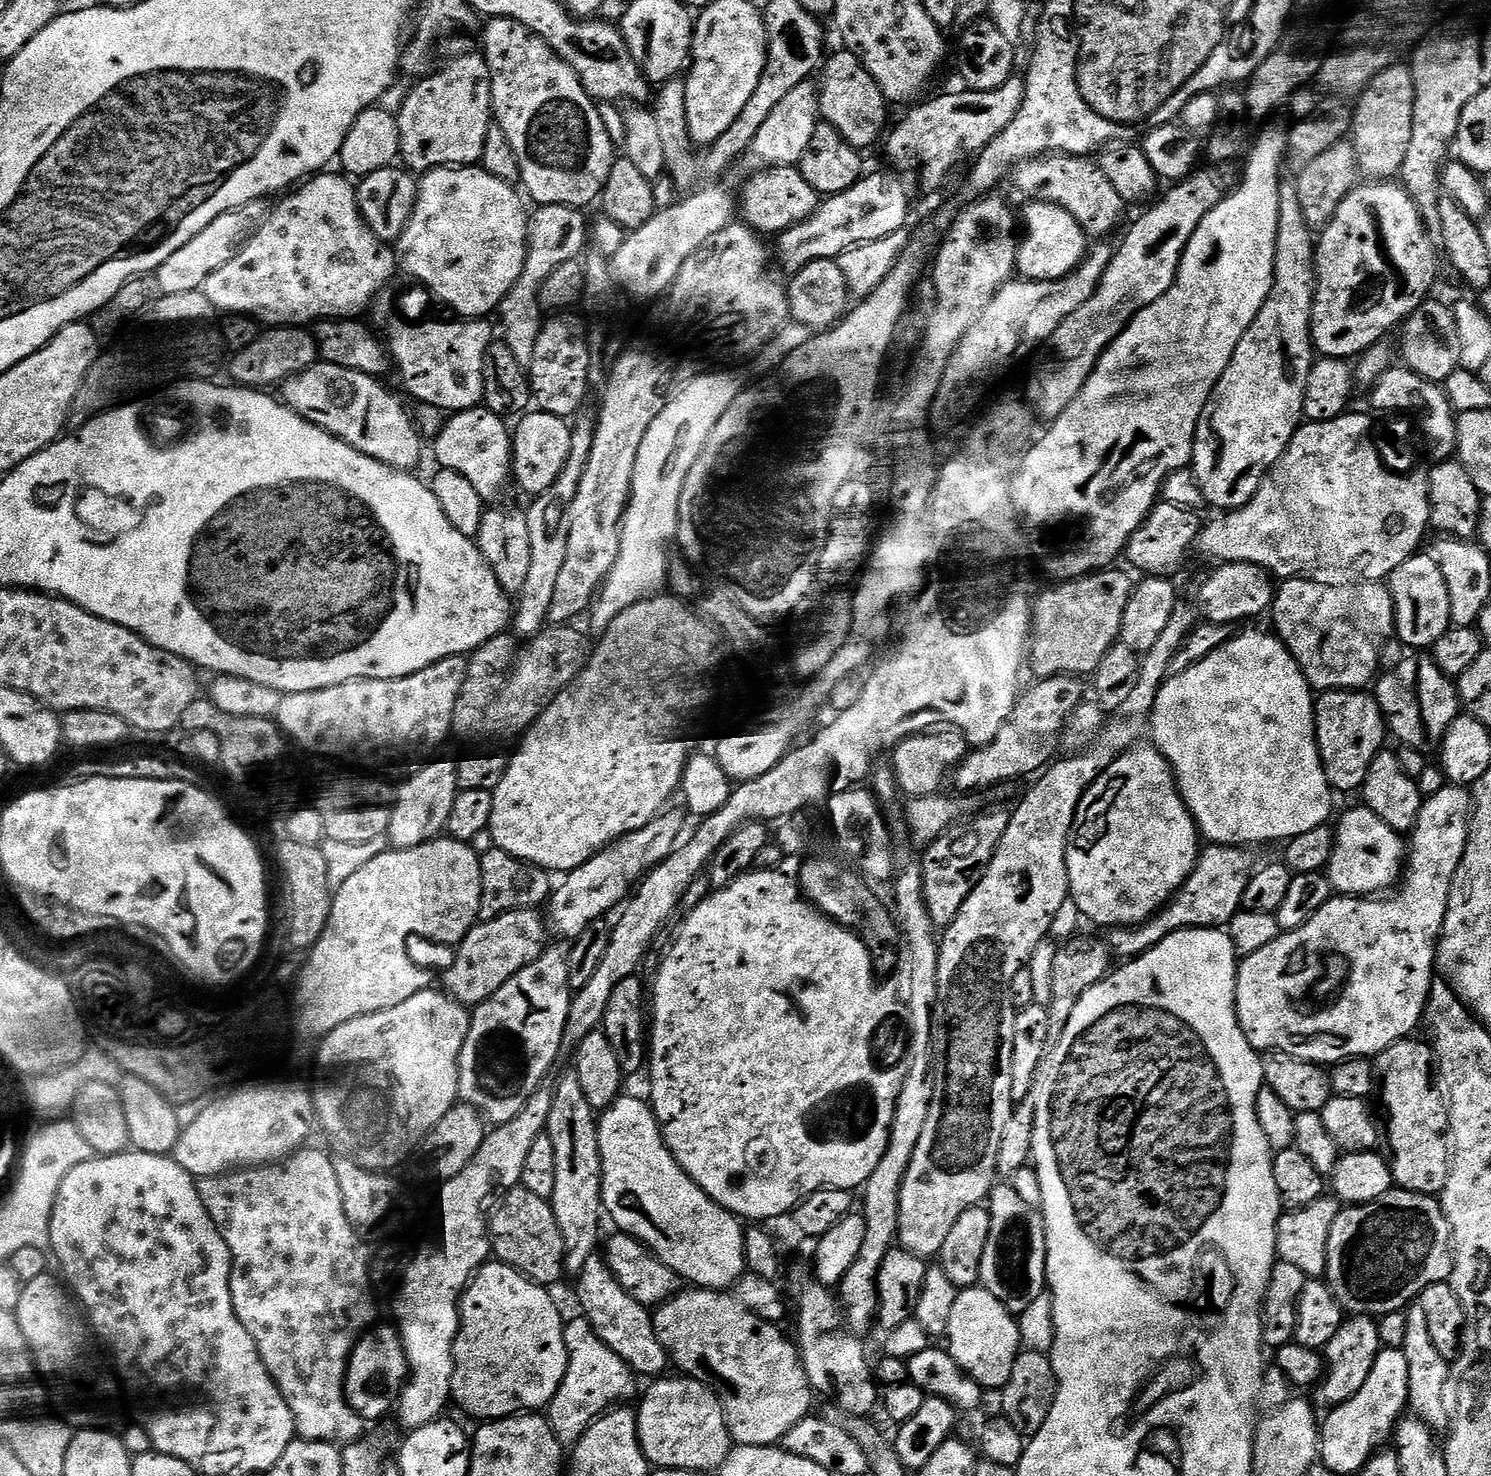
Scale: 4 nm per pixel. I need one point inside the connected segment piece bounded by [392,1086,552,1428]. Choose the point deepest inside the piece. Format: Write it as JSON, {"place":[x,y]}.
{"place":[427,1309]}

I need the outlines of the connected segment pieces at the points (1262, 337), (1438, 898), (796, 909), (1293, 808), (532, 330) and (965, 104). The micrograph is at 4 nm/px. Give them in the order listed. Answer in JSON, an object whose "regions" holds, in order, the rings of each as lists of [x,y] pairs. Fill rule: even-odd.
{"regions":[[[[1284,178],[1280,181],[1280,205],[1278,206],[1278,234],[1276,235],[1276,245],[1274,246],[1274,274],[1272,275],[1272,289],[1262,302],[1262,310],[1258,310],[1258,318],[1250,322],[1246,334],[1238,342],[1222,378],[1214,386],[1202,414],[1198,418],[1198,426],[1194,434],[1194,446],[1192,447],[1192,463],[1190,471],[1200,487],[1201,494],[1204,496],[1204,504],[1213,504],[1220,510],[1235,510],[1246,506],[1254,498],[1258,486],[1263,482],[1265,474],[1272,470],[1272,467],[1282,458],[1290,438],[1294,438],[1296,429],[1300,427],[1304,420],[1304,395],[1306,394],[1306,378],[1310,378],[1310,370],[1314,363],[1314,349],[1312,347],[1312,299],[1316,293],[1316,250],[1314,247],[1313,229],[1306,226],[1306,220],[1302,218],[1302,208],[1298,206],[1298,190],[1296,189],[1295,179]]],[[[1449,786],[1438,790],[1438,794],[1427,797],[1423,801],[1420,814],[1416,819],[1416,827],[1410,833],[1410,851],[1406,856],[1406,879],[1402,886],[1397,887],[1387,898],[1333,895],[1332,899],[1326,902],[1326,906],[1322,906],[1322,910],[1318,910],[1318,914],[1314,914],[1314,918],[1310,918],[1310,922],[1306,922],[1298,930],[1281,934],[1274,942],[1270,942],[1270,946],[1258,950],[1258,954],[1250,954],[1239,961],[1236,969],[1236,1017],[1240,1023],[1240,1029],[1246,1034],[1252,1048],[1261,1054],[1285,1052],[1294,1058],[1308,1060],[1311,1064],[1331,1066],[1340,1063],[1341,1060],[1375,1058],[1390,1046],[1394,1046],[1399,1040],[1407,1040],[1415,1033],[1412,1031],[1425,1019],[1428,998],[1432,995],[1436,945],[1440,938],[1440,932],[1444,929],[1450,886],[1454,882],[1454,874],[1458,870],[1458,866],[1462,862],[1462,854],[1466,850],[1470,813],[1473,808],[1473,793],[1464,786]]],[[[785,859],[783,870],[762,872],[753,870],[730,886],[717,888],[695,910],[683,917],[684,929],[676,936],[672,949],[664,956],[656,981],[650,984],[650,1072],[652,1096],[650,1107],[660,1123],[660,1132],[670,1154],[686,1170],[701,1190],[718,1206],[747,1222],[776,1220],[795,1210],[806,1196],[819,1188],[859,1189],[864,1186],[887,1150],[899,1092],[902,1090],[905,1069],[901,1066],[909,1055],[909,1045],[903,1040],[891,1044],[884,1040],[888,1028],[896,1024],[906,1008],[892,996],[876,996],[872,980],[868,980],[868,956],[860,948],[858,938],[850,938],[830,922],[817,918],[798,898],[798,890],[790,872],[798,870],[800,860]]],[[[1244,632],[1233,635],[1218,650],[1214,650],[1206,658],[1202,658],[1190,670],[1169,675],[1160,687],[1158,698],[1154,702],[1150,740],[1157,750],[1168,759],[1172,771],[1176,773],[1176,787],[1190,814],[1196,820],[1196,826],[1205,841],[1212,844],[1230,844],[1233,846],[1249,846],[1248,844],[1264,844],[1267,840],[1287,842],[1298,834],[1306,834],[1306,830],[1314,830],[1318,826],[1328,824],[1328,815],[1332,812],[1332,796],[1334,789],[1328,783],[1324,773],[1324,763],[1320,760],[1320,751],[1316,745],[1316,705],[1314,689],[1302,674],[1298,662],[1288,652],[1288,648],[1279,636],[1268,632]]],[[[542,204],[535,210],[537,212],[533,211],[528,221],[528,257],[522,266],[522,274],[518,274],[518,282],[510,286],[510,294],[506,294],[498,309],[500,324],[504,327],[502,343],[508,347],[510,354],[514,354],[516,361],[525,366],[532,360],[540,333],[542,309],[538,302],[538,290],[542,282],[546,282],[546,277],[556,267],[562,266],[562,262],[577,259],[590,240],[590,224],[586,216],[584,220],[585,213],[581,209],[561,204]]],[[[1014,74],[994,90],[959,90],[936,96],[925,104],[913,103],[888,136],[889,154],[896,160],[917,160],[921,186],[928,192],[934,191],[951,174],[952,167],[963,158],[964,152],[979,153],[1006,126],[1010,126],[1010,122],[1014,122],[1014,114],[1018,114],[1022,106],[1024,82],[1023,75]]]]}

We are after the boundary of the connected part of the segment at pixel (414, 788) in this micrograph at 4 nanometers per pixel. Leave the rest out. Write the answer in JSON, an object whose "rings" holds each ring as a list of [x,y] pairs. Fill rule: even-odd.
{"rings":[[[455,759],[435,760],[413,771],[409,775],[413,776],[401,788],[395,789],[392,817],[386,833],[393,849],[413,848],[428,840],[435,840],[448,827],[450,806],[454,806],[458,791],[458,764]]]}

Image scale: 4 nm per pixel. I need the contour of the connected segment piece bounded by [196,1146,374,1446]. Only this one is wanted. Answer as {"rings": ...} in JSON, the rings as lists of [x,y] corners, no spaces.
{"rings":[[[313,1146],[305,1147],[303,1150],[292,1153],[287,1160],[279,1161],[275,1164],[262,1164],[254,1168],[243,1170],[233,1170],[219,1176],[201,1176],[196,1180],[196,1189],[202,1198],[202,1206],[210,1214],[214,1226],[222,1234],[226,1246],[232,1255],[232,1273],[230,1274],[230,1294],[234,1302],[234,1314],[242,1326],[246,1326],[246,1331],[250,1333],[250,1338],[258,1346],[258,1354],[278,1390],[286,1398],[290,1410],[296,1419],[296,1431],[299,1439],[317,1440],[337,1446],[347,1446],[353,1440],[359,1440],[365,1435],[366,1421],[348,1405],[348,1399],[344,1393],[344,1375],[348,1369],[348,1358],[356,1347],[356,1341],[360,1339],[362,1333],[373,1323],[372,1320],[372,1294],[374,1288],[370,1283],[370,1250],[366,1245],[365,1237],[356,1231],[355,1226],[346,1218],[346,1206],[342,1206],[342,1190],[338,1186],[338,1174],[333,1157],[328,1157],[326,1153],[319,1152]]]}

